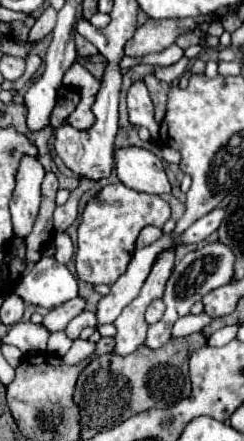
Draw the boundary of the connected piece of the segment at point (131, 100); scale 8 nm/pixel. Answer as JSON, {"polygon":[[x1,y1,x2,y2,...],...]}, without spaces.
{"polygon":[[135,81,127,91,127,109,129,109,129,121,135,127,147,127,151,131,151,137,159,137,159,125,153,119,153,101,149,97,149,91,145,87,145,81]]}

